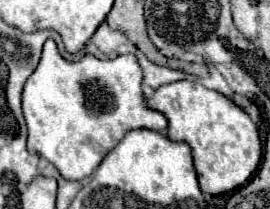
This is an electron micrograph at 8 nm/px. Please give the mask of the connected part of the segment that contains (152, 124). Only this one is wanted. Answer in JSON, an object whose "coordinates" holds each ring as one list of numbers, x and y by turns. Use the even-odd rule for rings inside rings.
{"coordinates":[[46,40,40,64,24,84,22,108,28,124,28,150,44,156,66,180,84,180,92,176,104,156,126,136,126,132,148,128,164,134,168,128,168,120,160,112,150,110,142,96,142,70,132,54,112,60,84,56,78,62,68,62,58,54,54,40]]}

